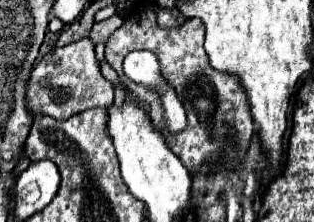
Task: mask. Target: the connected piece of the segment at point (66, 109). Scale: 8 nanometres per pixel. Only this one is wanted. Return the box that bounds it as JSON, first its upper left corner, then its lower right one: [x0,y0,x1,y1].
[28,39,112,119]

